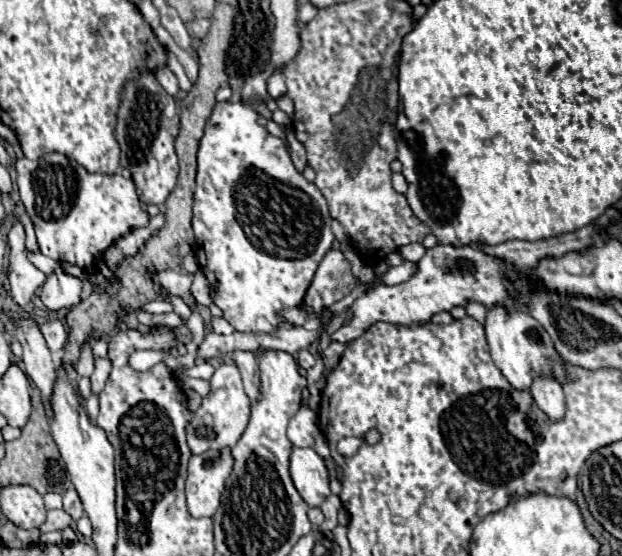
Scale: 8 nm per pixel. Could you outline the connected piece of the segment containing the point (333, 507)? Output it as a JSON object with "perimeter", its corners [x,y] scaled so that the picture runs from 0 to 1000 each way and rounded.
{"perimeter":[[[529,892],[529,896],[523,899],[523,906],[516,906],[516,917],[519,917],[519,924],[523,924],[523,935],[519,935],[519,942],[516,942],[513,950],[516,950],[519,957],[535,953],[535,950],[542,946],[542,921],[545,921],[545,914],[548,914],[545,892]]]}

